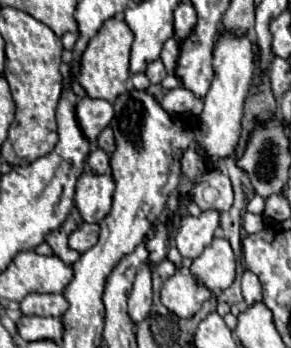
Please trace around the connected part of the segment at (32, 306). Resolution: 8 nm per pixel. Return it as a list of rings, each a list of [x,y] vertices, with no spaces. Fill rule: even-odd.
[[[29,294],[21,302],[23,316],[63,316],[67,300],[63,294]]]

